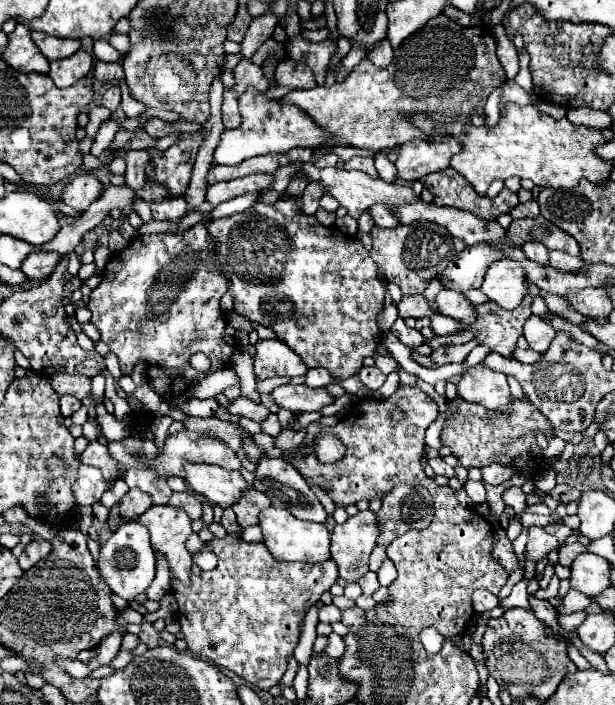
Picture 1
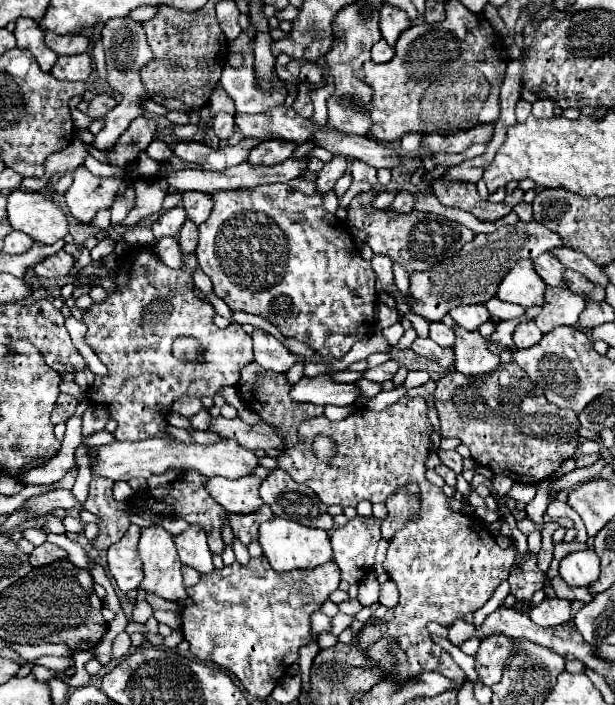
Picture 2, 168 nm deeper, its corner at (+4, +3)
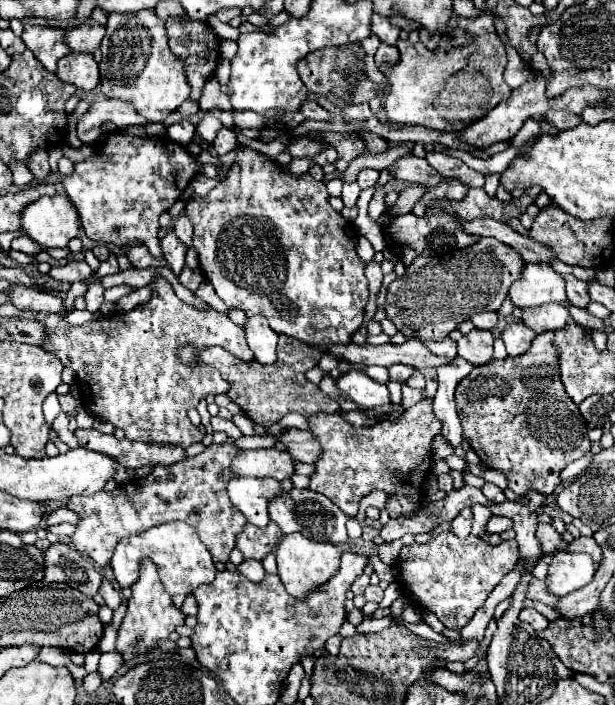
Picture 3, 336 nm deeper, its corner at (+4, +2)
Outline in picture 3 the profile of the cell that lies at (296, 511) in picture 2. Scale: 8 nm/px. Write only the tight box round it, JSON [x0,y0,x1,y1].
[269,489,349,545]

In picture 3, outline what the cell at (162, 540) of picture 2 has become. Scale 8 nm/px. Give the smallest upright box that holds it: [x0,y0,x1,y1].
[115,559,185,663]

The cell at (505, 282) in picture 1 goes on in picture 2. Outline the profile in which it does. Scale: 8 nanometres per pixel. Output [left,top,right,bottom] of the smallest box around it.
[497,260,545,306]

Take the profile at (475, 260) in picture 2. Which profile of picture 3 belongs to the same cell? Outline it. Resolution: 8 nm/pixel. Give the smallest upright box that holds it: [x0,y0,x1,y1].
[385,237,523,341]

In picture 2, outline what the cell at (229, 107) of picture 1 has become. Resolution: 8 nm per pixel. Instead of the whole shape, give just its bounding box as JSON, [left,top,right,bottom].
[213,112,235,140]

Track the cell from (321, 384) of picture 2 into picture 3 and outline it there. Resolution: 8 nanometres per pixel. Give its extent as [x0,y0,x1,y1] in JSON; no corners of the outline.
[337,371,391,407]

